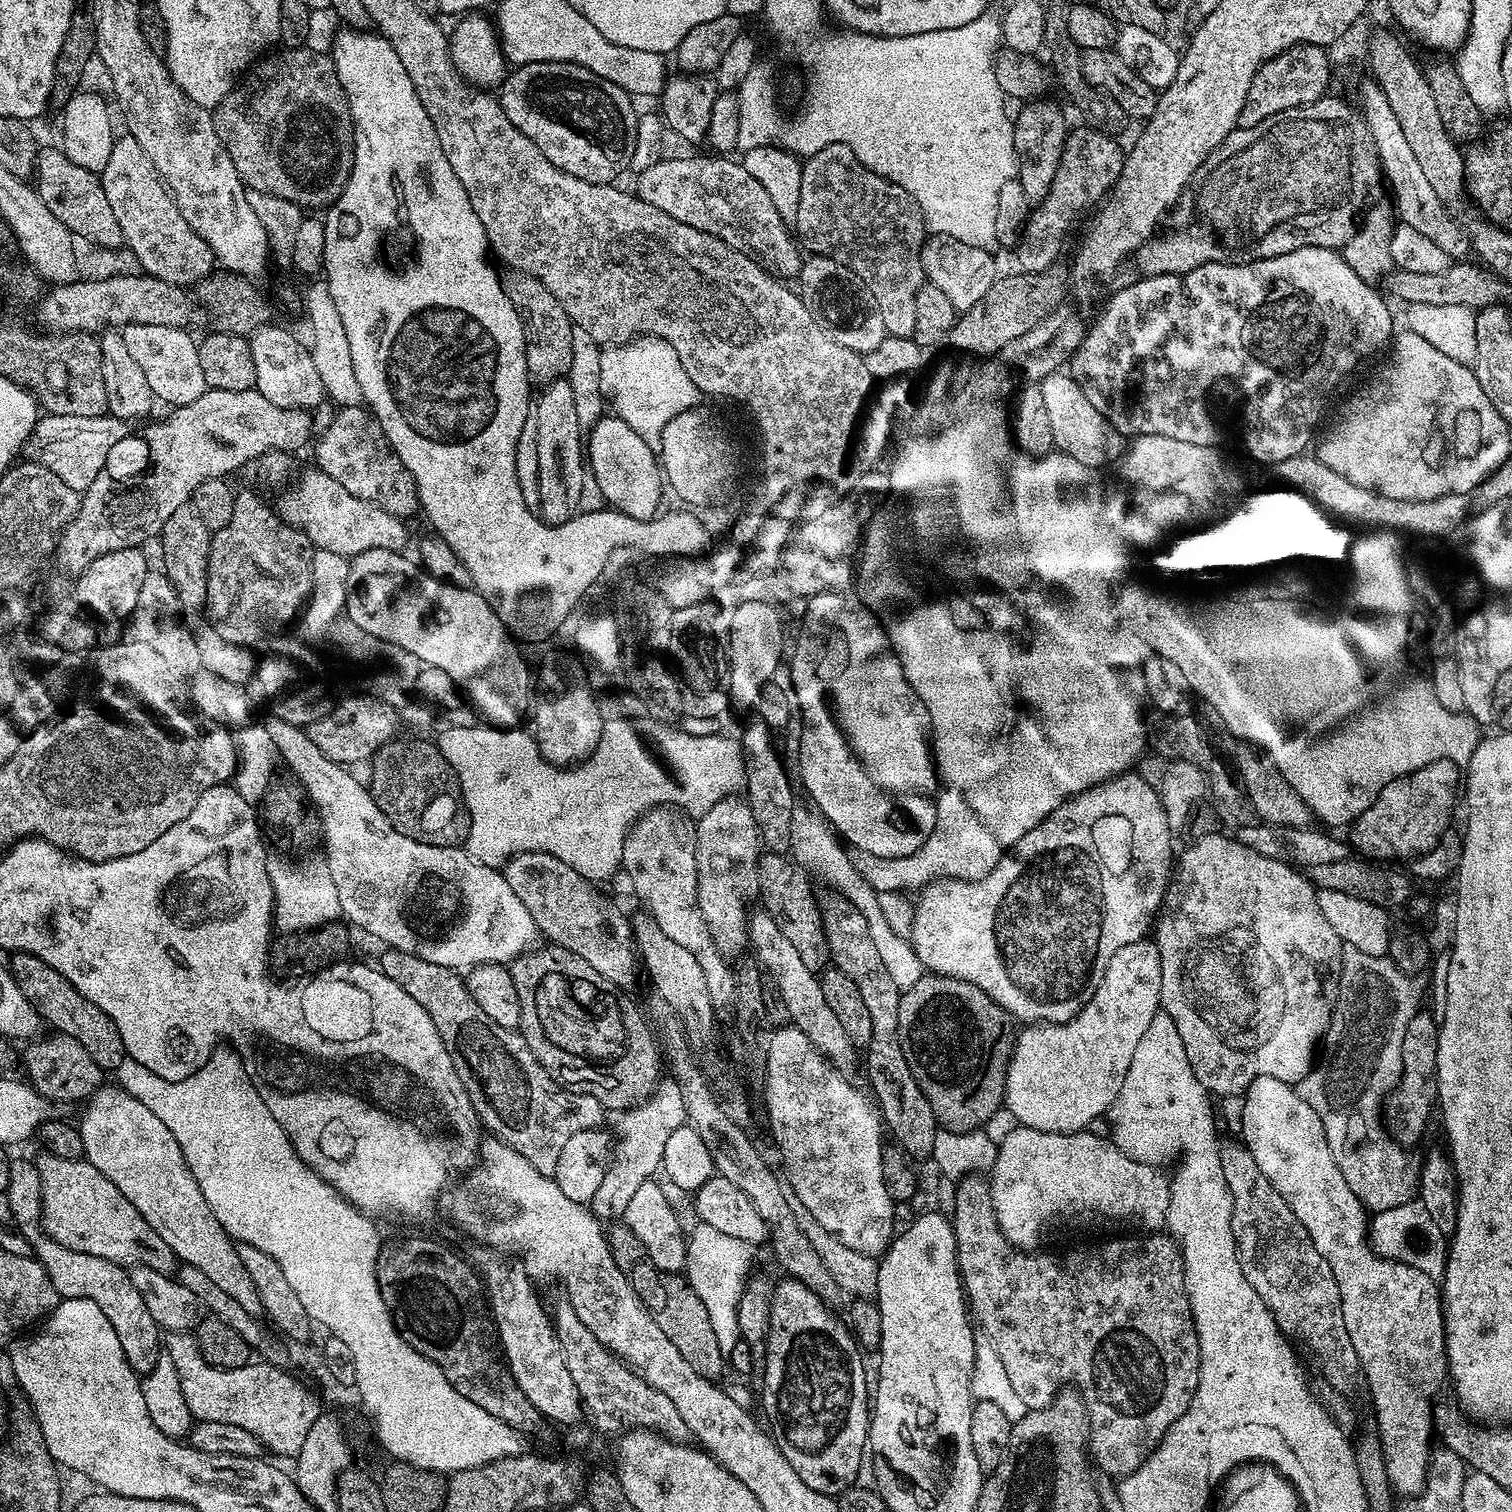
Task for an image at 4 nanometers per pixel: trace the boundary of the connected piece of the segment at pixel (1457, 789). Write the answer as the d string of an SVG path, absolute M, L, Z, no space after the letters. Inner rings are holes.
M1439 760L1430 762L1430 766L1414 770L1394 782L1390 782L1378 794L1371 808L1361 812L1359 818L1352 821L1350 831L1350 844L1361 857L1373 862L1396 862L1392 860L1405 860L1411 862L1417 856L1430 851L1443 836L1453 827L1452 815L1456 812L1456 799L1462 796L1462 768L1452 760Z

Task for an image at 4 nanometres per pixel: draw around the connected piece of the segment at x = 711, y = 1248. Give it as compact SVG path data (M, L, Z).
M697 1223L695 1227L692 1232L689 1231L686 1240L687 1256L684 1259L684 1278L706 1309L714 1338L717 1339L719 1352L727 1357L740 1340L737 1330L737 1306L751 1273L749 1263L752 1260L754 1248L742 1239L721 1234L705 1224Z

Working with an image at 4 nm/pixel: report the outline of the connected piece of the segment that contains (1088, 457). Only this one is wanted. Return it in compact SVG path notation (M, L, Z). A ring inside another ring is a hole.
M1067 371L1051 372L1039 381L1042 399L1050 417L1050 434L1054 434L1054 448L1058 452L1066 452L1069 457L1078 458L1078 462L1086 462L1086 466L1100 470L1103 464L1115 465L1124 455L1126 437L1110 423L1094 406L1090 406L1090 398L1082 394L1078 382Z

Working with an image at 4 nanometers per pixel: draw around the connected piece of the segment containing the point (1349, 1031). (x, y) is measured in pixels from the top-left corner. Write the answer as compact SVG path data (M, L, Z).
M1345 947L1342 954L1342 974L1340 975L1340 989L1336 995L1336 1008L1332 1011L1332 1021L1322 1041L1322 1051L1312 1069L1306 1074L1306 1078L1302 1078L1298 1085L1301 1098L1308 1104L1309 1108L1314 1110L1314 1114L1318 1114L1318 1118L1322 1122L1322 1130L1326 1130L1326 1142L1330 1146L1330 1154L1334 1154L1334 1162L1338 1162L1338 1170L1342 1174L1342 1178L1346 1178L1346 1186L1350 1186L1350 1190L1354 1190L1356 1197L1364 1203L1365 1209L1372 1214L1390 1210L1391 1207L1402 1206L1403 1203L1417 1199L1420 1190L1420 1169L1417 1161L1414 1162L1408 1157L1409 1149L1407 1147L1397 1144L1388 1135L1387 1127L1382 1119L1382 1105L1388 1093L1395 1088L1402 1074L1402 1038L1406 1034L1406 1026L1410 1026L1410 1018L1414 1018L1414 1014L1421 1011L1422 1008L1420 988L1412 980L1415 979L1409 973L1403 972L1388 956L1362 954L1362 950Z

